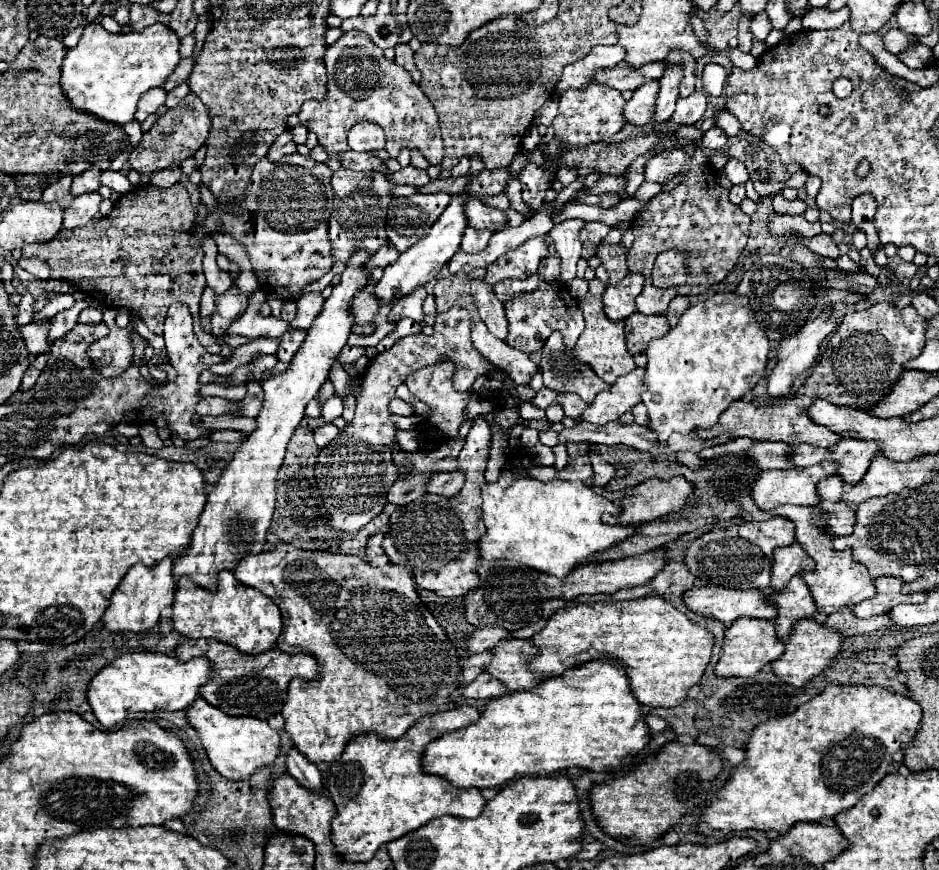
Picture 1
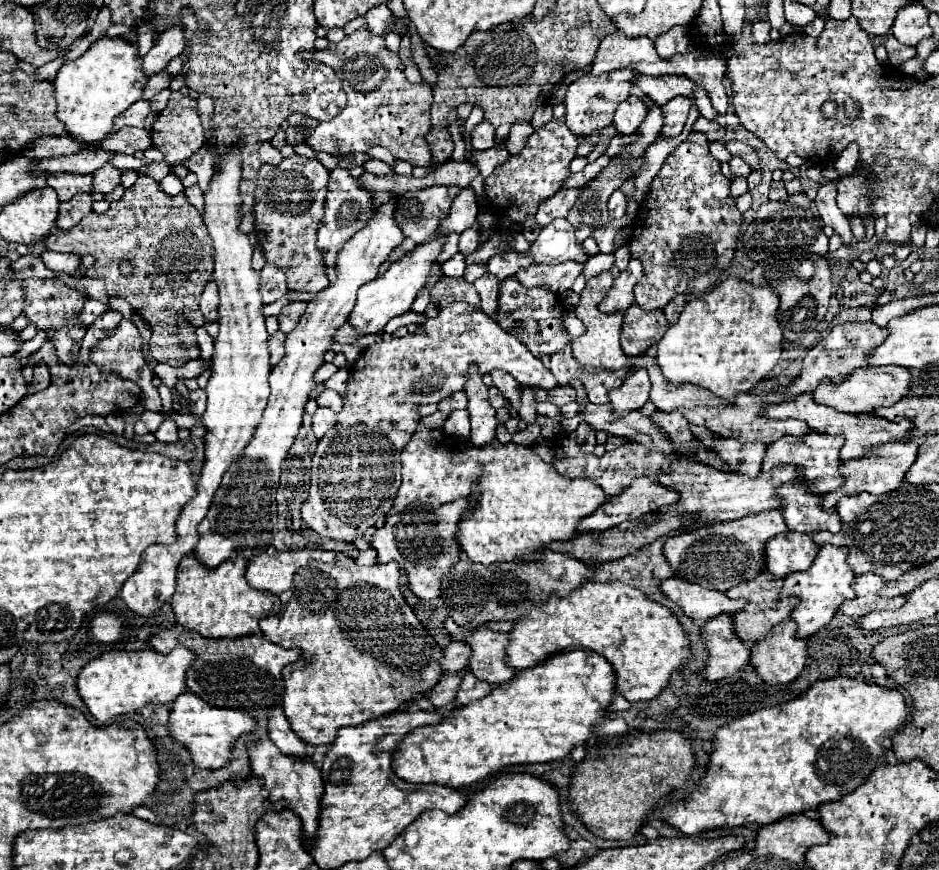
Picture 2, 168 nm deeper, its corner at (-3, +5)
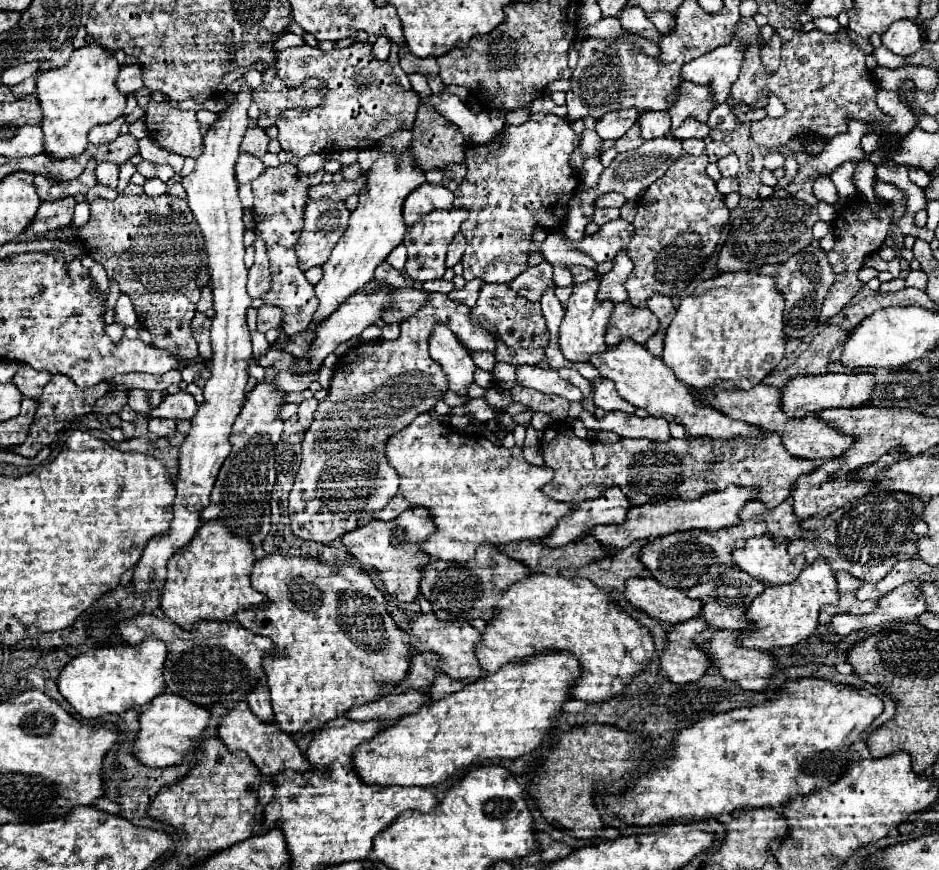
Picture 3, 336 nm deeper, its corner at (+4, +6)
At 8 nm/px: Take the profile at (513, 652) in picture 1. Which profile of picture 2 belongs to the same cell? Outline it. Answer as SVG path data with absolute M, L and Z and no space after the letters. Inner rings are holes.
M483 628L465 638L465 642L473 646L473 654L467 666L477 678L491 684L503 684L515 676L515 668L507 664L507 632L493 632Z

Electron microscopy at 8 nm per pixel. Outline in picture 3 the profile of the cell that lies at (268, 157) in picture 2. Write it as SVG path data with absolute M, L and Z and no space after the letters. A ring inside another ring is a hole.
M240 155L236 161L236 181L238 185L254 181L264 171L264 165L254 155Z

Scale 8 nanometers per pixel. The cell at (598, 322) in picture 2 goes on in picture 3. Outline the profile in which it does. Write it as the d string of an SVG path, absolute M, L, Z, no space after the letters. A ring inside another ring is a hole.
M598 281L576 283L572 289L572 295L568 299L566 315L564 315L564 321L560 325L560 351L572 363L586 361L590 355L606 351L604 333L606 333L606 325L608 325L608 319L612 315L614 303L598 301L596 291L598 291Z

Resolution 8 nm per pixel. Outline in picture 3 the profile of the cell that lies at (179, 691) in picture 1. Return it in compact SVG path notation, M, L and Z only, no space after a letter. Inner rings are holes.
M144 637L138 647L98 647L74 657L58 677L58 691L62 697L86 719L100 717L104 713L122 713L150 703L164 691L162 665L168 651L156 637Z

